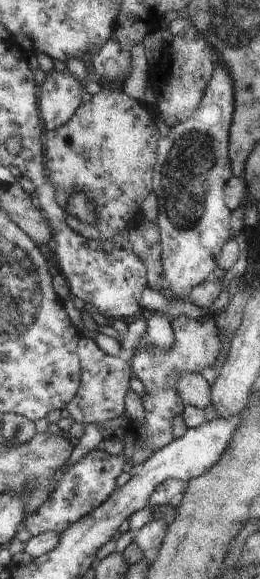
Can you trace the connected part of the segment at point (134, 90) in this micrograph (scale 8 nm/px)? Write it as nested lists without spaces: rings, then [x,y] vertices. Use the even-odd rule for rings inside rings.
[[[135,44],[130,49],[130,58],[132,59],[132,72],[129,77],[123,81],[122,90],[127,96],[135,97],[135,100],[143,100],[145,90],[148,88],[148,80],[153,77],[149,72],[145,49],[143,44]]]

